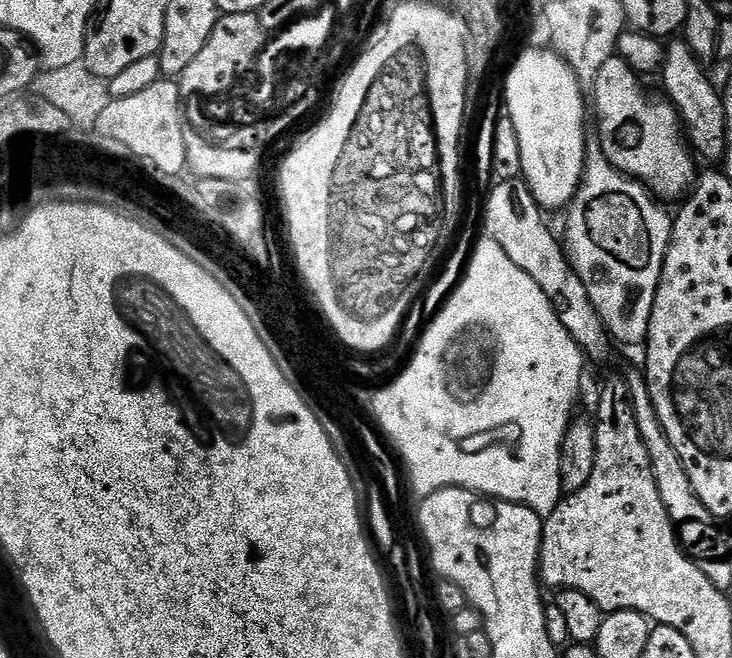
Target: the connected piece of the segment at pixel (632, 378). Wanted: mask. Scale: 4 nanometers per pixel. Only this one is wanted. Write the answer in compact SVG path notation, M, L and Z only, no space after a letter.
M639 371L627 373L626 379L635 410L635 422L638 424L638 432L642 436L643 444L646 446L648 457L651 460L651 470L654 474L655 484L658 486L659 496L662 498L663 505L666 506L668 516L677 525L686 522L712 522L713 516L701 504L693 492L693 487L690 486L689 476L685 472L683 460L670 446L669 439L666 438L661 423L658 422L657 412L654 410L653 403L650 402L648 381L644 379Z

